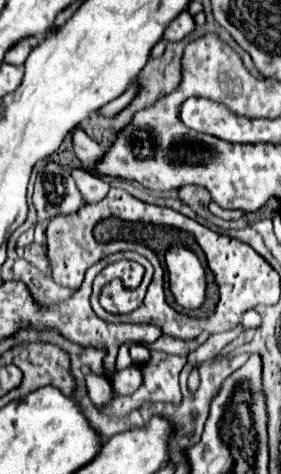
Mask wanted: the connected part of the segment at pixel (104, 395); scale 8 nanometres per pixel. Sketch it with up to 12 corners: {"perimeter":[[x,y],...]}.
{"perimeter":[[85,376],[88,396],[97,408],[108,406],[113,389],[108,379]]}

